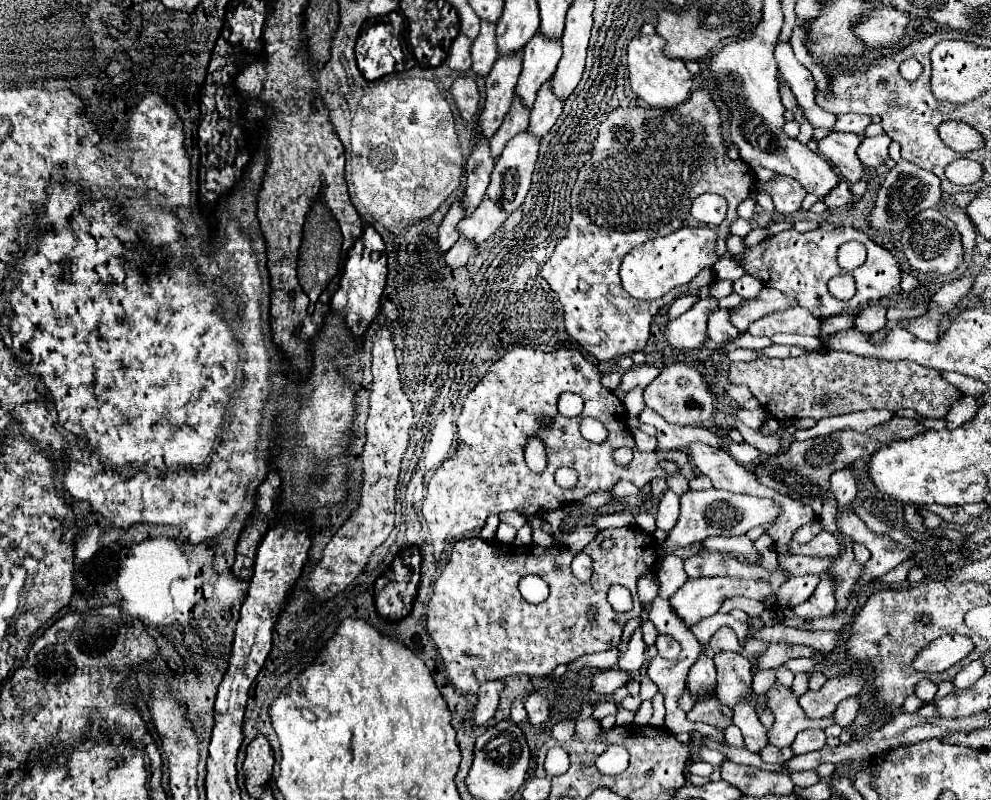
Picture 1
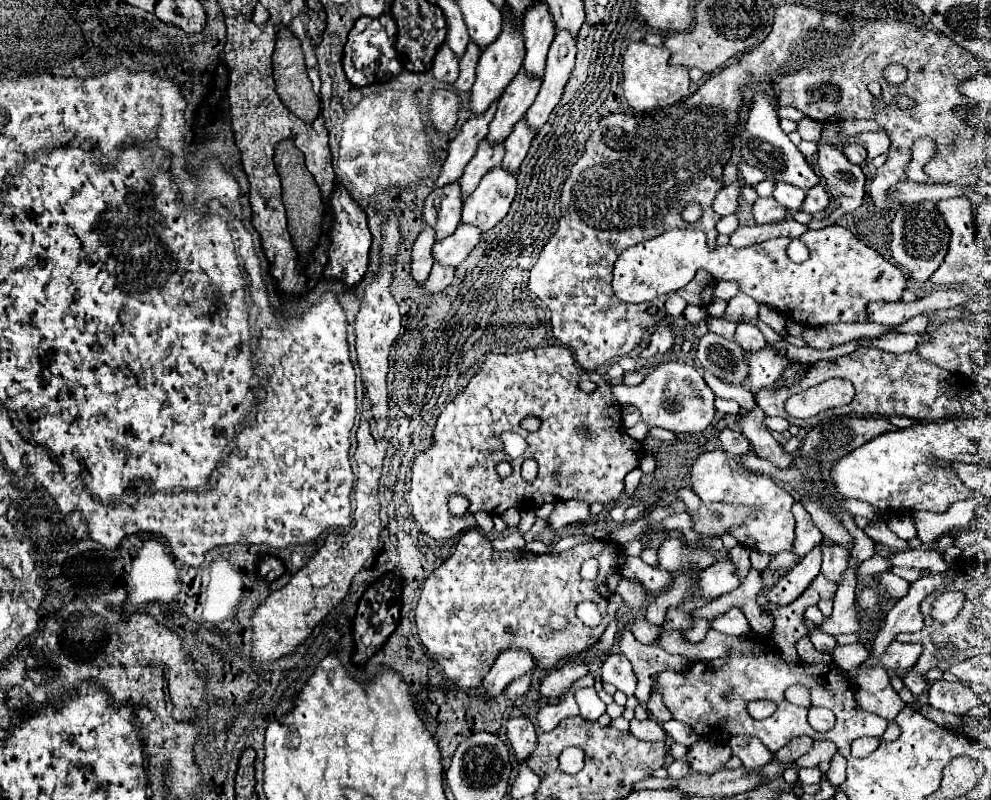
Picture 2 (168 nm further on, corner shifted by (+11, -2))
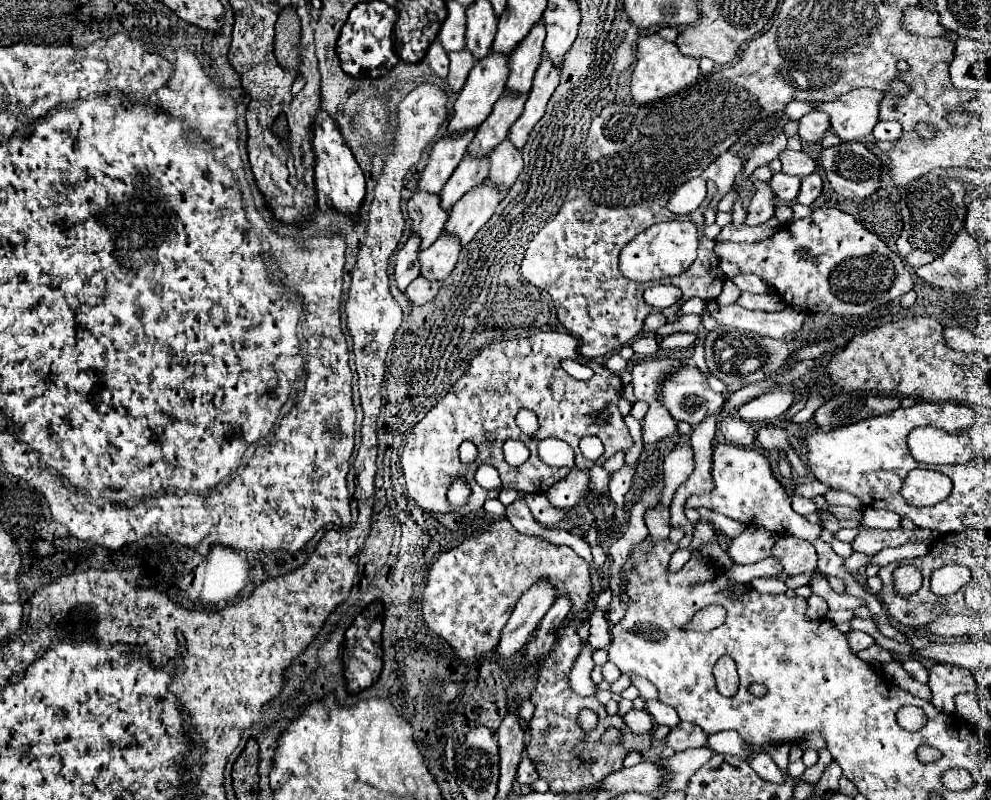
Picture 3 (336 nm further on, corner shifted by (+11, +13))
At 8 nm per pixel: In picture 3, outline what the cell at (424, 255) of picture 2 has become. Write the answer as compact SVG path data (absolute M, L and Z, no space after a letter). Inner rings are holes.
M413 233L403 245L403 249L399 249L395 255L395 281L401 291L405 291L407 285L419 275L419 269L421 269L419 247L421 247L421 241L417 233Z

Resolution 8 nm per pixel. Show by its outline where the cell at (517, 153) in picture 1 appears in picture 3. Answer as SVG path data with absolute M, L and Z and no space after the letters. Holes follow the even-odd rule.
M483 181L477 189L461 197L461 201L451 207L445 231L457 235L461 243L467 245L475 233L491 219L503 197L505 195L499 189L493 189L489 181Z

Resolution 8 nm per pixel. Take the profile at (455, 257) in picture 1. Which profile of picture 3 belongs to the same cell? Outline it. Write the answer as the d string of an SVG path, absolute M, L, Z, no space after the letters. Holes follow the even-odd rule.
M417 277L409 287L407 287L407 297L411 297L413 303L427 303L431 301L437 291L439 291L441 283L439 281L429 281L427 277Z

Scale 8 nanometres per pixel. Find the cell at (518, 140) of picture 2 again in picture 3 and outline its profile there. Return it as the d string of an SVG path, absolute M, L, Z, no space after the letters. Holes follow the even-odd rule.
M507 137L505 141L501 141L501 145L497 149L493 149L489 159L491 159L489 181L499 185L499 189L507 191L523 169L521 153L517 153L517 149L513 149L513 145L509 145L509 137Z

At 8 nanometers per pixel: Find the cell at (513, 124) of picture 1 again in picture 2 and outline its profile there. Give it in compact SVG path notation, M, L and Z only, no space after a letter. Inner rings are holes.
M485 140L479 144L475 156L469 160L469 164L465 166L463 176L459 178L459 186L461 186L461 198L465 200L481 182L481 178L495 166L501 164L501 156L503 156L505 146L499 144L497 148L489 148L489 144L485 144Z

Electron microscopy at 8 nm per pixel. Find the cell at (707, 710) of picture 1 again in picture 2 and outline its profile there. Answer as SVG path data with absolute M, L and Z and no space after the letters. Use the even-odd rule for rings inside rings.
M655 692L651 694L651 700L647 702L647 706L645 706L647 710L649 710L649 714L657 720L657 722L667 722L667 720L671 720L671 716L669 716L669 710L665 708L665 704L663 704L663 700L661 700L661 696L657 696Z

